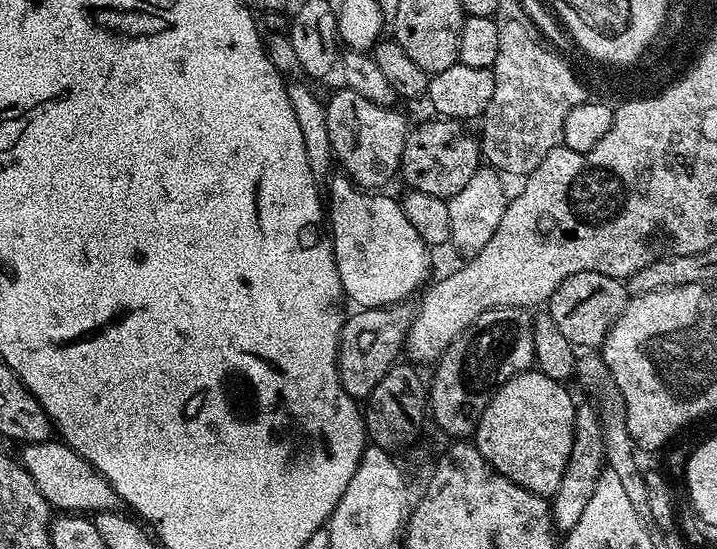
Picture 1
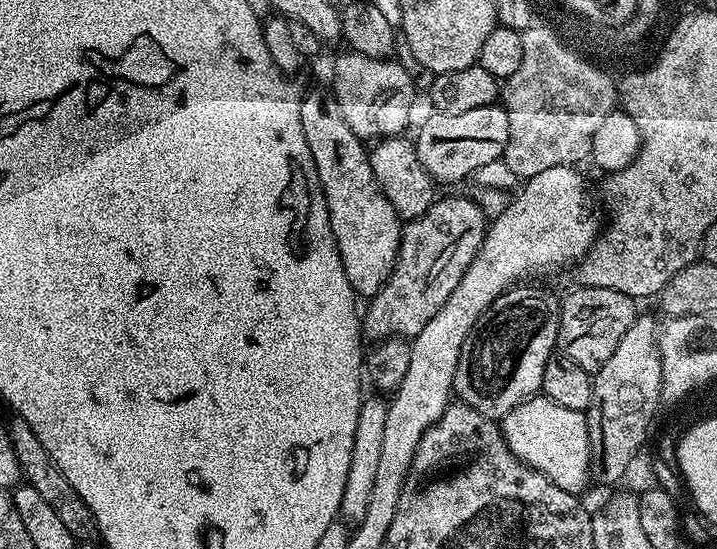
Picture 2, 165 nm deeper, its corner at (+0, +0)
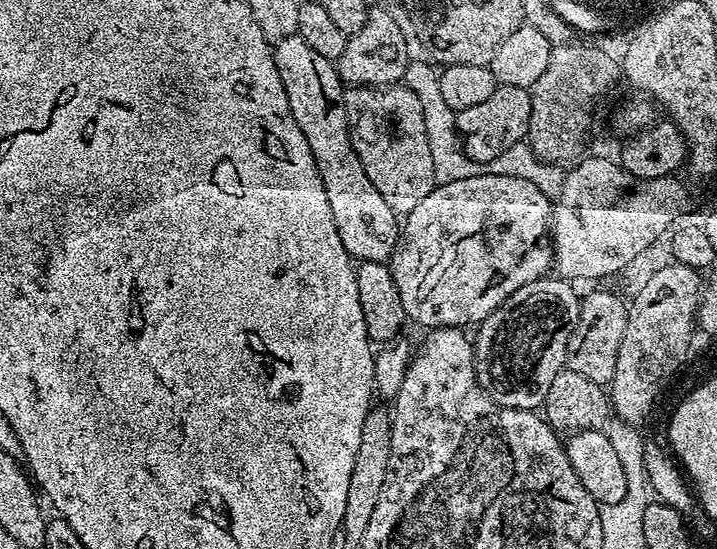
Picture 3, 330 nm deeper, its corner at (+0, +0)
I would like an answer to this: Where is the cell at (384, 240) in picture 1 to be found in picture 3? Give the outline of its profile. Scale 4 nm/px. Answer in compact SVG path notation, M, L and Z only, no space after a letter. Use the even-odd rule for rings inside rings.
M299 35L275 45L274 62L288 95L294 122L298 122L302 134L306 134L306 142L310 142L326 198L330 198L330 214L334 214L334 226L338 226L342 246L346 246L356 262L391 261L401 225L396 212L390 210L382 194L378 194L374 182L366 178L366 170L362 170L348 126L348 105L344 103L346 88L335 63L318 54Z

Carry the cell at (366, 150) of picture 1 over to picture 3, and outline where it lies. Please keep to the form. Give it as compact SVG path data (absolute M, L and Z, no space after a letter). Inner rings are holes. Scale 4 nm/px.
M373 7L366 18L366 26L362 26L358 34L347 37L345 49L334 63L345 85L386 88L403 81L410 63L410 49L406 46L406 38L402 38L402 30L398 30L398 22L394 22L391 11L387 7Z

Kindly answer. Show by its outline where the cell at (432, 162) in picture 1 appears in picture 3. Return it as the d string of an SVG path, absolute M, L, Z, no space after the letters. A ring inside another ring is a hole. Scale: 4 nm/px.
M498 86L486 102L470 106L470 110L456 113L456 131L462 137L464 153L481 166L497 160L504 152L521 143L527 137L530 122L532 93L518 86Z

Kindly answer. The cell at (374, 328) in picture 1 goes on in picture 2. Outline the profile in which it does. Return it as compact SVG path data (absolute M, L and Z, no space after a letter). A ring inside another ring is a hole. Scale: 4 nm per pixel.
M448 196L432 201L430 210L407 221L400 234L400 255L392 276L375 296L371 297L368 313L362 316L362 332L372 342L389 338L411 338L422 326L446 306L446 298L454 294L458 282L474 262L484 241L486 213L475 199Z

